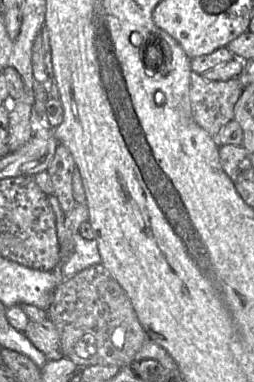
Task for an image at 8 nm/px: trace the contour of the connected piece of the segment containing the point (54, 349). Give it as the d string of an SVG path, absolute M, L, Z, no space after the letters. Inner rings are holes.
M49 319L44 321L30 320L24 335L44 354L47 360L55 361L64 357L58 331Z

